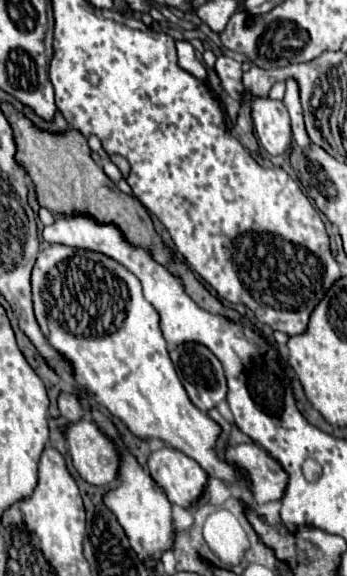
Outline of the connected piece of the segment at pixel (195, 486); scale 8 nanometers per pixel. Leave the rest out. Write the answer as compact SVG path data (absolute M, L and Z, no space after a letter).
M169 446L151 452L147 470L153 482L165 490L167 500L181 508L189 508L201 498L209 478L193 458Z

